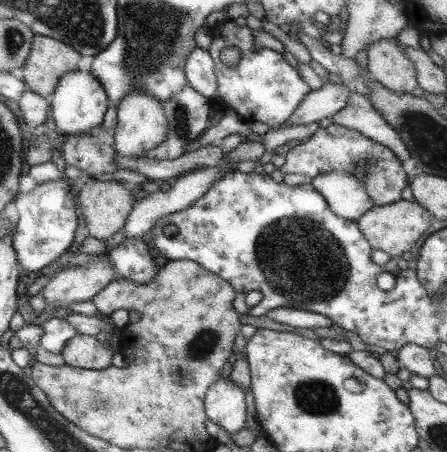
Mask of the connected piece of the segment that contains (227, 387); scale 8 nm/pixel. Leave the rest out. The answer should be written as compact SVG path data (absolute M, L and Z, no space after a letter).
M221 377L209 387L204 399L204 408L208 419L223 427L230 436L245 427L245 392L233 383L231 377Z

